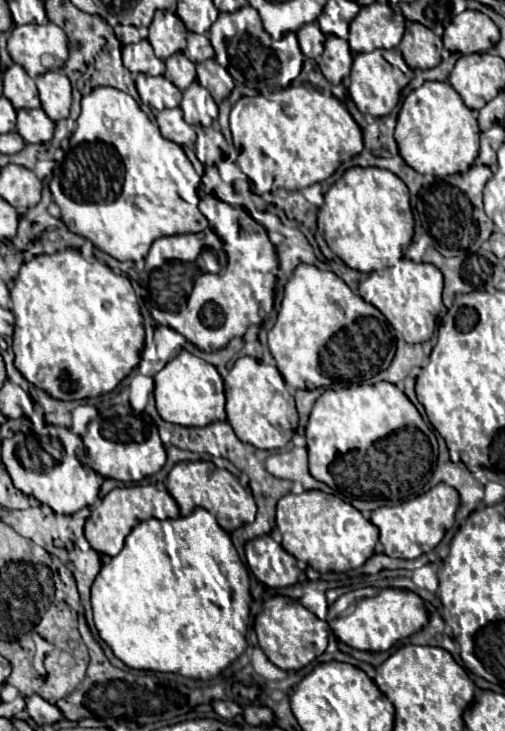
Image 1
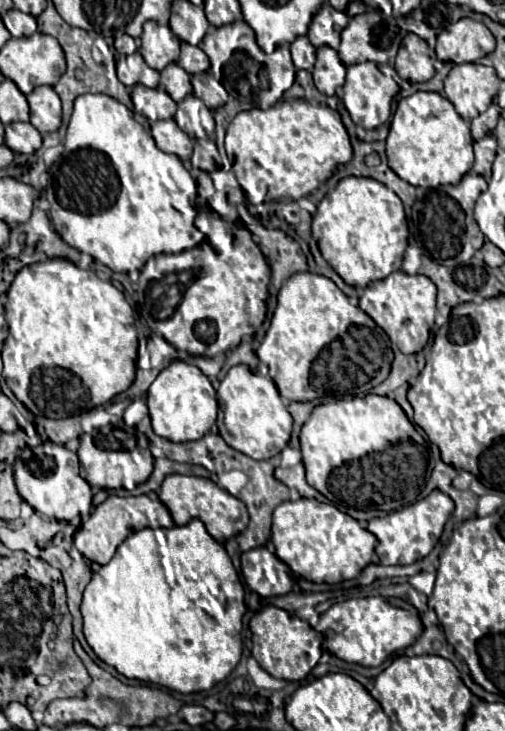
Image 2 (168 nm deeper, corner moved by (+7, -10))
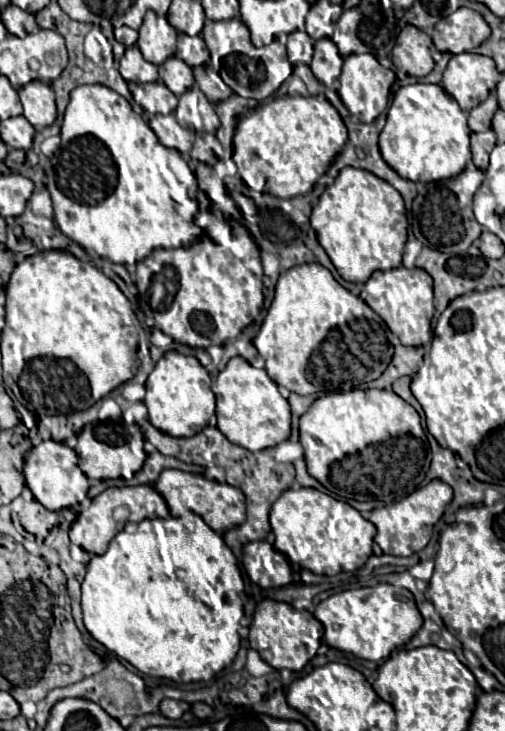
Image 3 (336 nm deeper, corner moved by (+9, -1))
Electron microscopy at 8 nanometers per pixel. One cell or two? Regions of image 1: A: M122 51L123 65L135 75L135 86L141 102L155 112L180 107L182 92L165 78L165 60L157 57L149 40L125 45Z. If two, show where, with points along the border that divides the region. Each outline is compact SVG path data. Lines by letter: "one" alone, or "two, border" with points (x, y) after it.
A: two, border (135, 75), (139, 72), (144, 72), (146, 74), (163, 76)

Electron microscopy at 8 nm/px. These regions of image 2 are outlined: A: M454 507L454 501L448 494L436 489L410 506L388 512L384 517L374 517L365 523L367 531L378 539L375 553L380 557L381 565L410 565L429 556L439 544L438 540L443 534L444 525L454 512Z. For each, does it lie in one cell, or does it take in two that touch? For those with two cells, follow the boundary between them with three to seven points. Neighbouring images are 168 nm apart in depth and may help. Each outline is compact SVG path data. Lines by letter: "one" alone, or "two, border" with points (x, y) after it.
A: one

